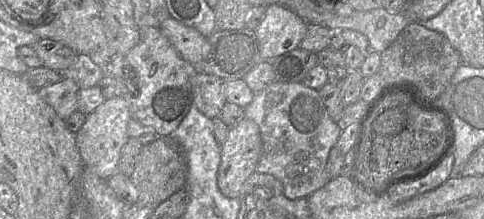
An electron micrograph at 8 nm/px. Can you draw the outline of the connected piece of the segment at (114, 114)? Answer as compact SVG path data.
M123 96L105 100L86 115L85 122L75 133L77 147L85 167L103 179L109 178L118 171L120 152L129 138L127 124L130 119L132 116L129 103Z

